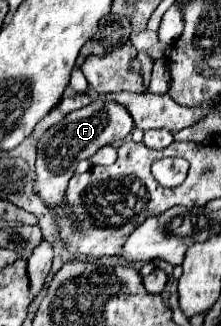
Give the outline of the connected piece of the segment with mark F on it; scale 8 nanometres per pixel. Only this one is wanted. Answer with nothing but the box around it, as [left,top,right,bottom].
[36,101,134,207]

